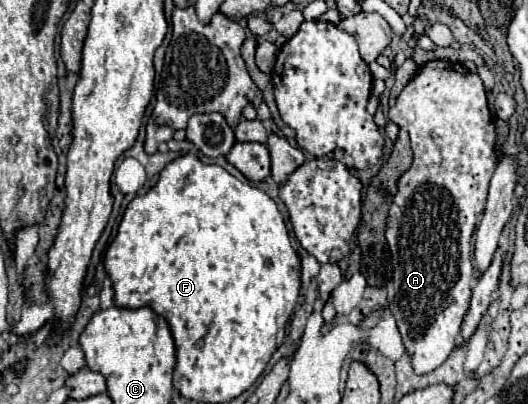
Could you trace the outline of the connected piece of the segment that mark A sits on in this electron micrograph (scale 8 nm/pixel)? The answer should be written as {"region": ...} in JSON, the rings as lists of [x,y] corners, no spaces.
{"region":[[[431,60],[397,96],[393,108],[389,108],[389,120],[399,128],[405,128],[411,136],[413,164],[399,178],[397,194],[393,196],[385,238],[391,250],[393,262],[393,308],[391,314],[397,322],[399,334],[411,356],[415,374],[429,374],[439,368],[453,352],[461,318],[469,310],[469,298],[473,288],[471,266],[471,236],[477,228],[479,214],[485,210],[489,180],[495,172],[495,126],[487,108],[487,94],[477,74],[469,72],[459,62]]]}

